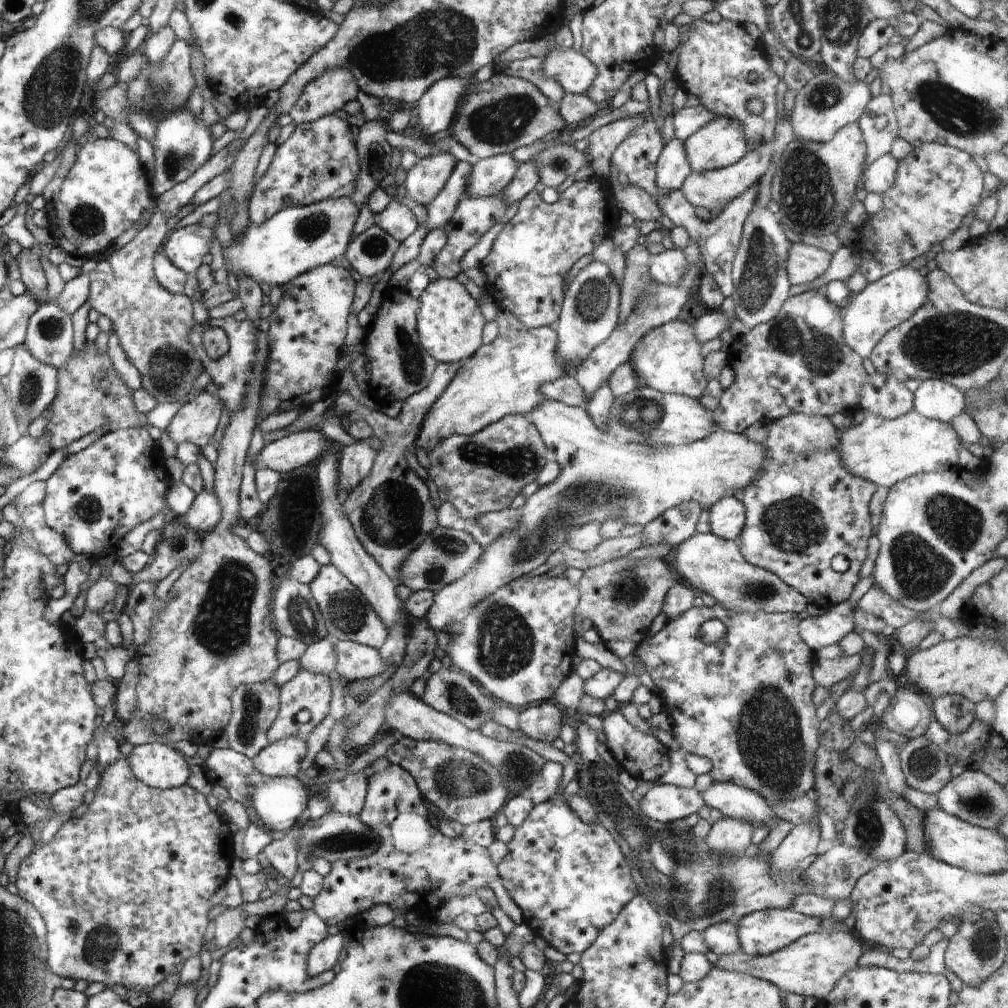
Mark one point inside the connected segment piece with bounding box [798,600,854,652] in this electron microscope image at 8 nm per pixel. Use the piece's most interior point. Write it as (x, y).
(817, 632)

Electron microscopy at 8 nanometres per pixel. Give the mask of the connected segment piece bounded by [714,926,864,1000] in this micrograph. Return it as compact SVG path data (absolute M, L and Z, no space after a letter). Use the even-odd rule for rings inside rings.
M838 926L836 930L803 936L781 951L766 956L752 956L744 951L733 955L721 955L714 966L739 973L751 974L775 984L782 992L795 992L806 996L826 999L835 984L858 964L863 955L860 937L853 931Z

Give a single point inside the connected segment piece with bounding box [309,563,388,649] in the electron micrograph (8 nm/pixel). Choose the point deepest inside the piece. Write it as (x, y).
(348, 616)

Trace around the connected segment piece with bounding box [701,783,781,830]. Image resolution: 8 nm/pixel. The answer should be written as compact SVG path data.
M712 783L701 795L706 805L720 810L724 817L750 823L754 828L770 826L773 830L781 820L765 798L732 783Z

